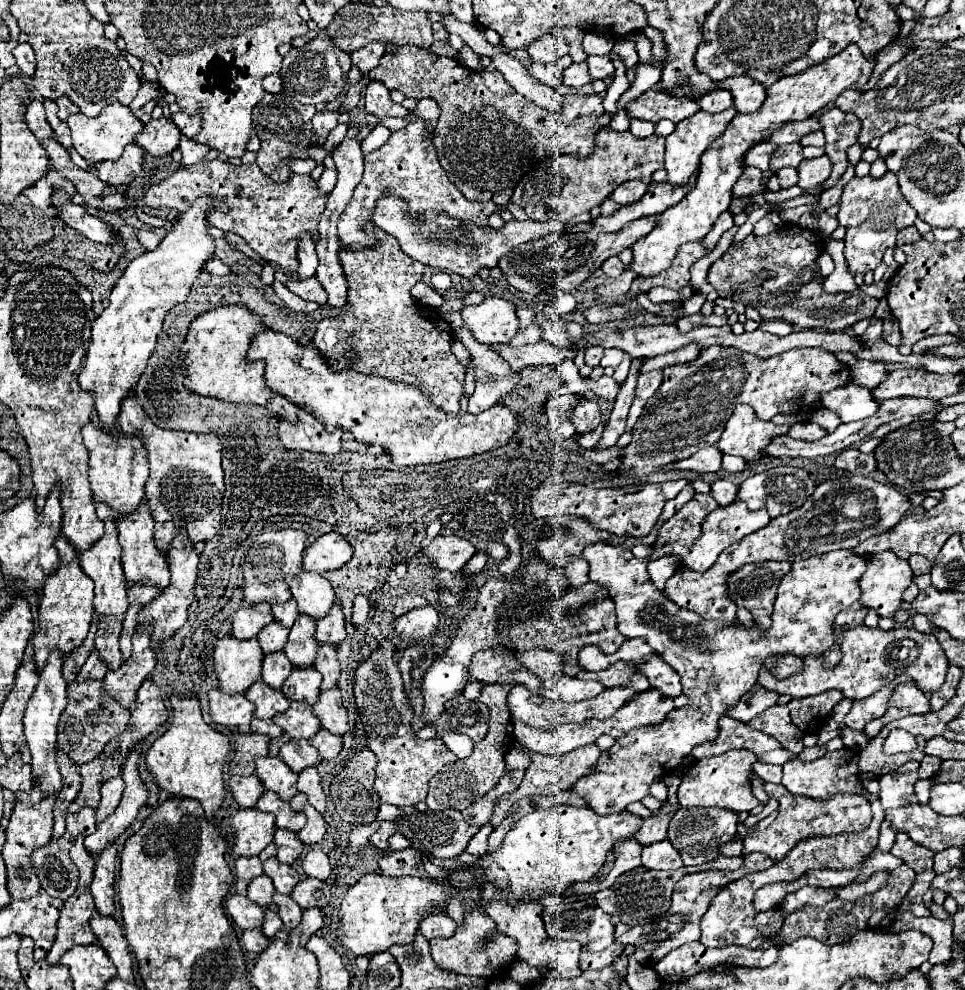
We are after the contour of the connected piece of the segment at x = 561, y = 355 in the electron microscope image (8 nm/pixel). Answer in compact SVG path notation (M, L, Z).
M545 340L531 344L531 346L521 346L521 348L515 348L511 344L495 344L491 348L495 348L495 352L501 354L501 358L511 366L513 372L521 372L523 368L531 368L531 366L559 364L565 358L573 356L571 350L553 346Z

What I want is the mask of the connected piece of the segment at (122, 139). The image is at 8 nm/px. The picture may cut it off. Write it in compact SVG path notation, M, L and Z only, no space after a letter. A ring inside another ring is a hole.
M121 102L109 104L107 108L103 108L103 112L95 118L83 116L79 120L75 120L75 114L71 114L71 118L67 120L69 128L71 128L71 136L73 136L73 148L91 164L99 162L99 160L117 160L123 154L125 144L131 144L135 134L143 130L143 122L139 122L135 118L135 114L129 110L129 106L123 106Z

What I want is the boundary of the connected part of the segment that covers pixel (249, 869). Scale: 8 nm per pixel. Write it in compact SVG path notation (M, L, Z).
M241 856L235 862L235 892L245 894L249 880L263 874L259 856Z

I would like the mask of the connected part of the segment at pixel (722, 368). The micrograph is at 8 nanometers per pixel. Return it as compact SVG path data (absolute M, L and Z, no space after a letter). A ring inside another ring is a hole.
M711 346L703 348L699 358L689 364L667 366L663 370L663 384L655 392L653 398L647 400L647 406L639 420L633 426L633 440L625 446L623 466L617 470L619 474L649 474L653 468L663 468L681 458L689 458L695 452L713 446L723 434L725 422L729 420L735 404L749 404L759 420L771 420L775 414L805 414L813 412L821 400L821 394L841 388L851 382L851 370L835 358L835 354L819 350L819 348L793 348L773 358L757 358L753 354L741 352L737 348Z

